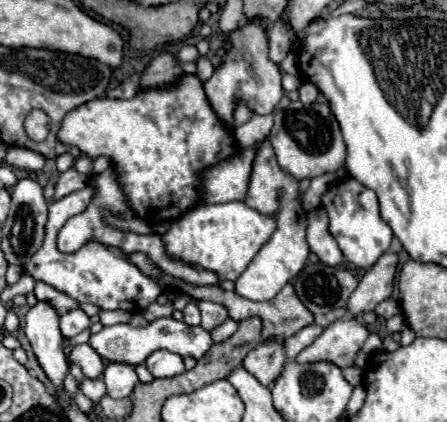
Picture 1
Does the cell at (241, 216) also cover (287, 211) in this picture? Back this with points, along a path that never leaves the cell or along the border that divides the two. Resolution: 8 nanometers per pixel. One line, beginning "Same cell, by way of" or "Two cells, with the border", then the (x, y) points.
Two cells, with the border (235, 282), (252, 262), (256, 253), (272, 238), (273, 232), (276, 231), (277, 223), (277, 214), (261, 214), (259, 211), (248, 207), (244, 202)

